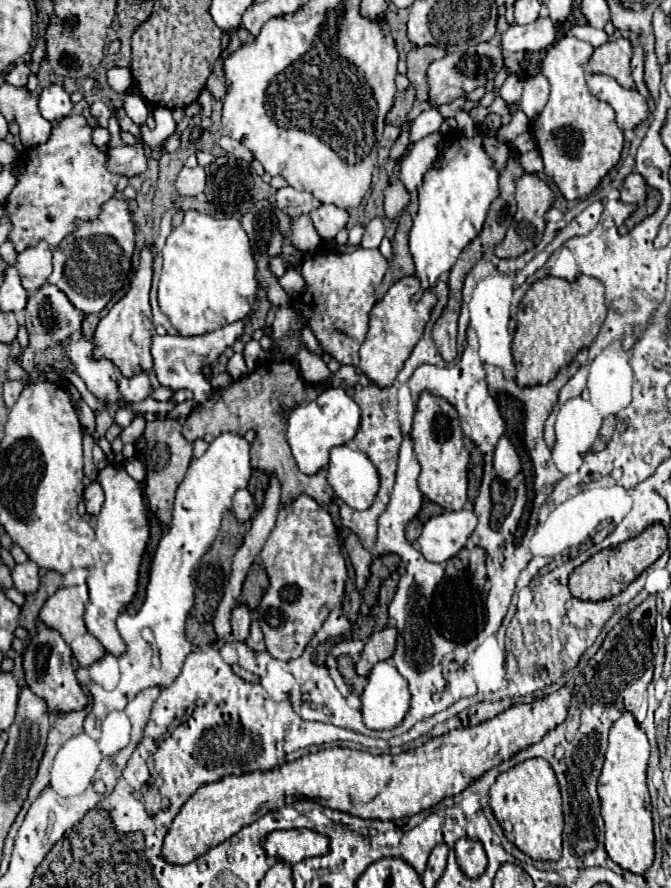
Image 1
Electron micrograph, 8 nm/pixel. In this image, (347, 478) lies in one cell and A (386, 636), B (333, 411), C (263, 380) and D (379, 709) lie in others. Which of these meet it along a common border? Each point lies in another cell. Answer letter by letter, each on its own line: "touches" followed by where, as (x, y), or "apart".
A: apart
B: touches (329, 452)
C: touches (329, 483)
D: apart

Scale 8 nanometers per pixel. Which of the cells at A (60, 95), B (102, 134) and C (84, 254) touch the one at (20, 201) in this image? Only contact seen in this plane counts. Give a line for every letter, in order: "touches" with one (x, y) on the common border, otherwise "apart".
A: touches (62, 119)
B: touches (93, 143)
C: touches (85, 219)

